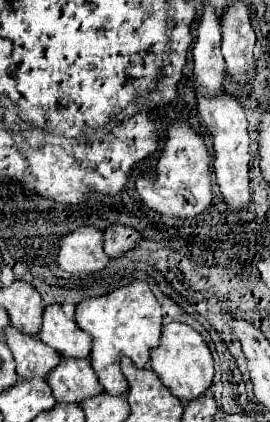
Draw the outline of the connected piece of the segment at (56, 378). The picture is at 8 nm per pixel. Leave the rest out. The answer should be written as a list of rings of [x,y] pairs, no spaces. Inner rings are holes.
[[[63,359],[57,369],[51,371],[47,383],[57,399],[57,403],[83,403],[93,395],[101,393],[95,371],[89,367],[87,359]]]

